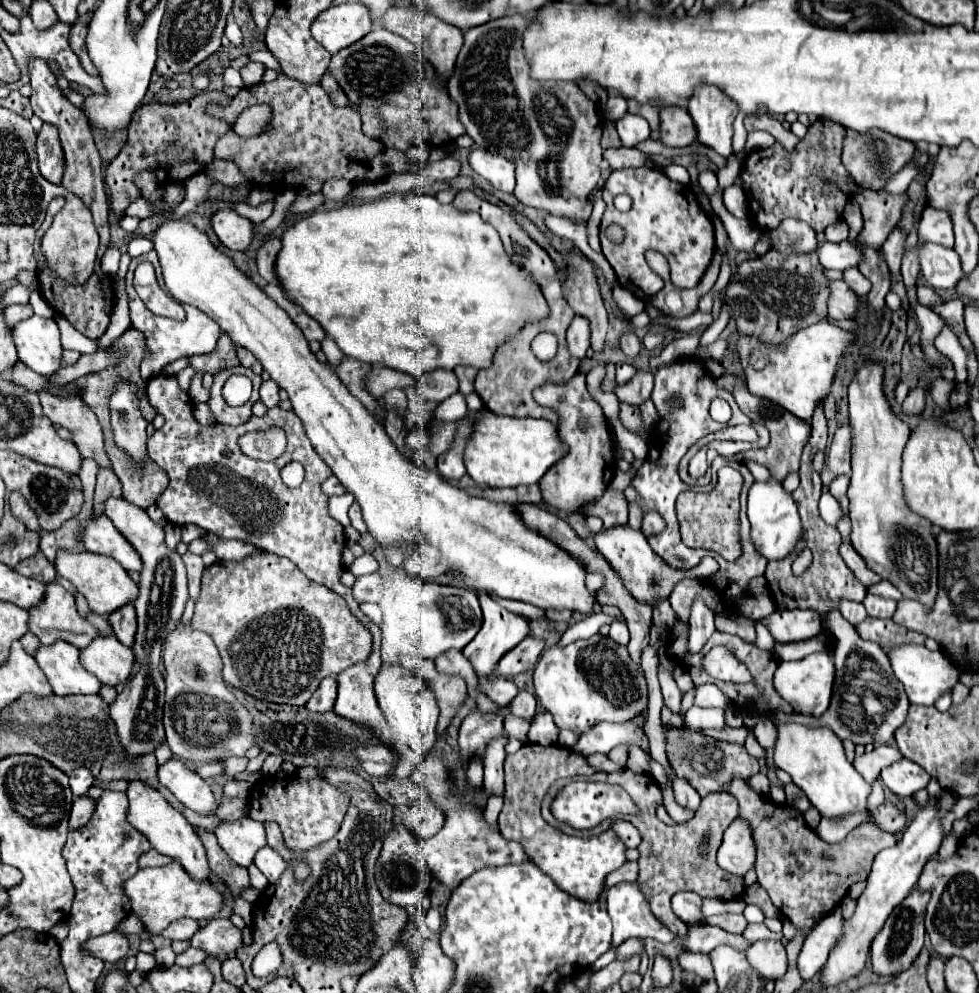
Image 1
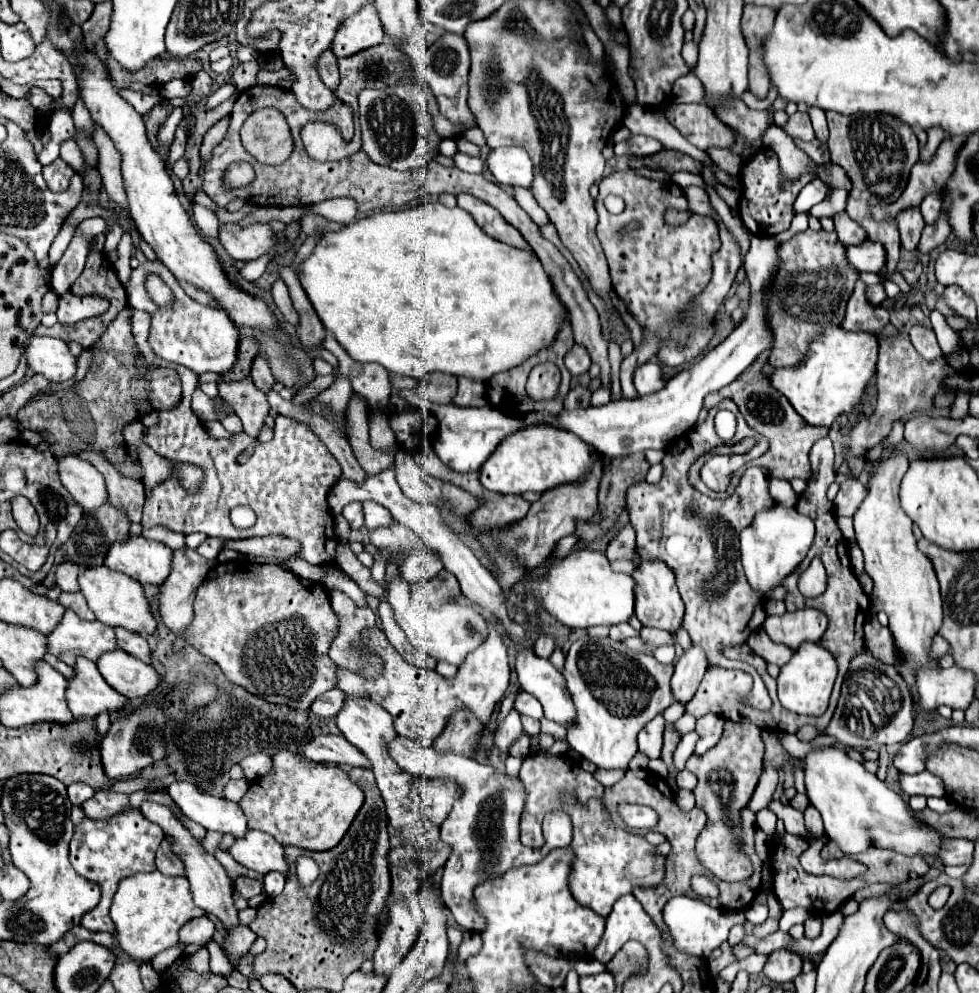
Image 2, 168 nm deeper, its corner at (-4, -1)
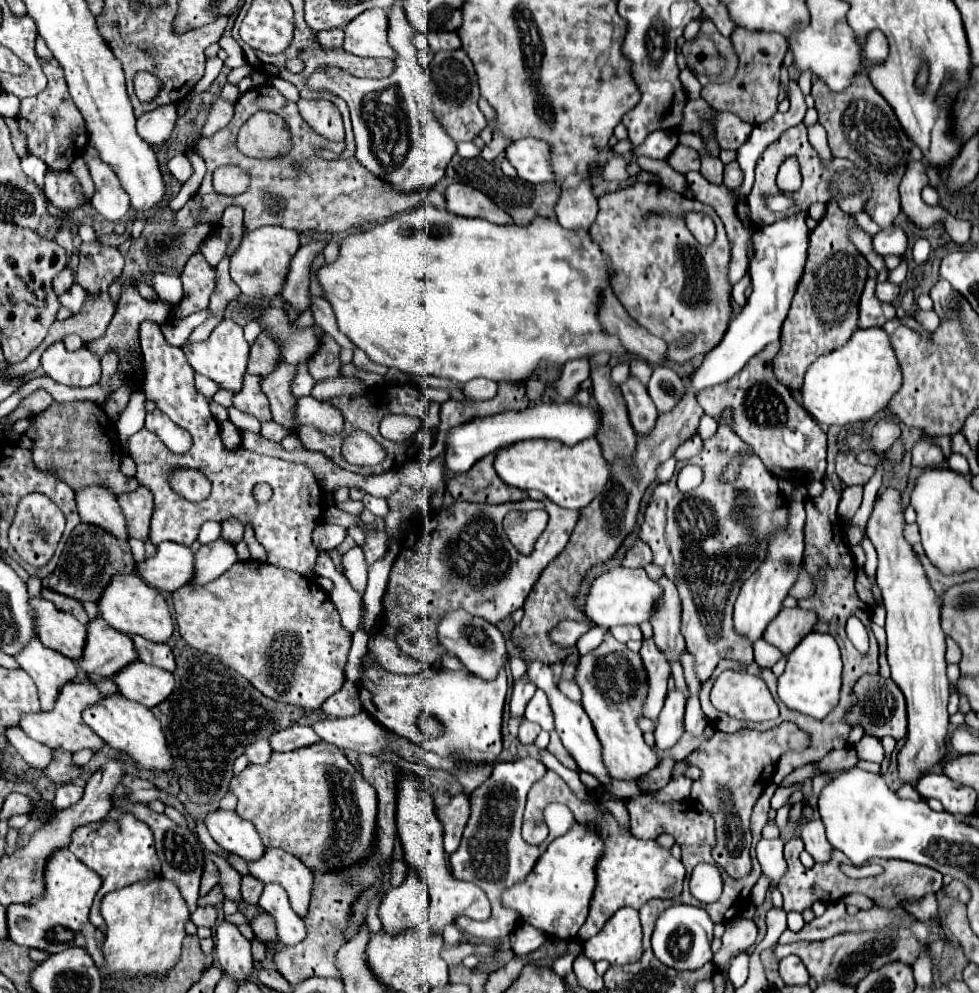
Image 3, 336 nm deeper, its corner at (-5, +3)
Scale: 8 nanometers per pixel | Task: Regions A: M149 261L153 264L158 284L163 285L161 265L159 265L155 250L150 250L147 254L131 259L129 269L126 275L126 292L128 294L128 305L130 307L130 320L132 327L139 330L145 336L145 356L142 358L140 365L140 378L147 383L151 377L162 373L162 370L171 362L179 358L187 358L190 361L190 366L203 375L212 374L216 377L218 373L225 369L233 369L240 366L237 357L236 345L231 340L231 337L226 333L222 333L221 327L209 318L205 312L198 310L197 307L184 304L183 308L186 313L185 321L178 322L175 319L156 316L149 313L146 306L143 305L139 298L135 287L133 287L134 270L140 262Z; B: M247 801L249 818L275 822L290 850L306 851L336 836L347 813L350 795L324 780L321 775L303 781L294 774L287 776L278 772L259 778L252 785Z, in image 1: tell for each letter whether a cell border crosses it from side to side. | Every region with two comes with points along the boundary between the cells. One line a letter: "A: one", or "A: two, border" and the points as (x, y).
A: two, border (221, 332), (216, 341), (215, 349), (212, 352), (187, 358)
B: one

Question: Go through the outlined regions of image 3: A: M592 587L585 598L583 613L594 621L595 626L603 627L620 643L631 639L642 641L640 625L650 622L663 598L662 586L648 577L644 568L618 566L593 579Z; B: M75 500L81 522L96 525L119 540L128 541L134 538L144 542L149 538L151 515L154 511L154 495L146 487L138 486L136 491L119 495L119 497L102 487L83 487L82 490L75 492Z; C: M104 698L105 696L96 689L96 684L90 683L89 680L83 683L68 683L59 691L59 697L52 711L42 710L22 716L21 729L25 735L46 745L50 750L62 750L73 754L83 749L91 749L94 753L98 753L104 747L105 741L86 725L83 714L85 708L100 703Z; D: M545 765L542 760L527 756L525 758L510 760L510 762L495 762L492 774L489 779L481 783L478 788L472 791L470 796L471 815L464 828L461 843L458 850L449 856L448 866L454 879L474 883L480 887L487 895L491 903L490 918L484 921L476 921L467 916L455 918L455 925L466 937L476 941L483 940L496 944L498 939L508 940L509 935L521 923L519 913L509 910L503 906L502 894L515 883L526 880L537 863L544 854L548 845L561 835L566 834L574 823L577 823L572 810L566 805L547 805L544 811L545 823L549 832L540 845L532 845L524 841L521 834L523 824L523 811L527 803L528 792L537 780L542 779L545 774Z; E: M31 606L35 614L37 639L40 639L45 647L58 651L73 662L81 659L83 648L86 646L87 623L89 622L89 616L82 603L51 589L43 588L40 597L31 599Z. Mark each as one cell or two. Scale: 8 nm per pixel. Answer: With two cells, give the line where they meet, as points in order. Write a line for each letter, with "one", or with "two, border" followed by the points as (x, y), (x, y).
A: two, border (638, 626), (616, 625), (607, 630)
B: two, border (117, 497), (116, 500), (125, 517), (126, 530), (131, 537)
C: one
D: one
E: two, border (40, 596), (49, 600), (58, 609), (69, 612), (86, 624)

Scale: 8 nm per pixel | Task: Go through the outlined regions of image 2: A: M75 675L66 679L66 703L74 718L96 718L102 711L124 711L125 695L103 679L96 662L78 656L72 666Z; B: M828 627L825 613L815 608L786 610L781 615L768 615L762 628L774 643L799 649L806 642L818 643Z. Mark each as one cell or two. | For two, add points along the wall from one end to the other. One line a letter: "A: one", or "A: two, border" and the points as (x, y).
A: one
B: one

